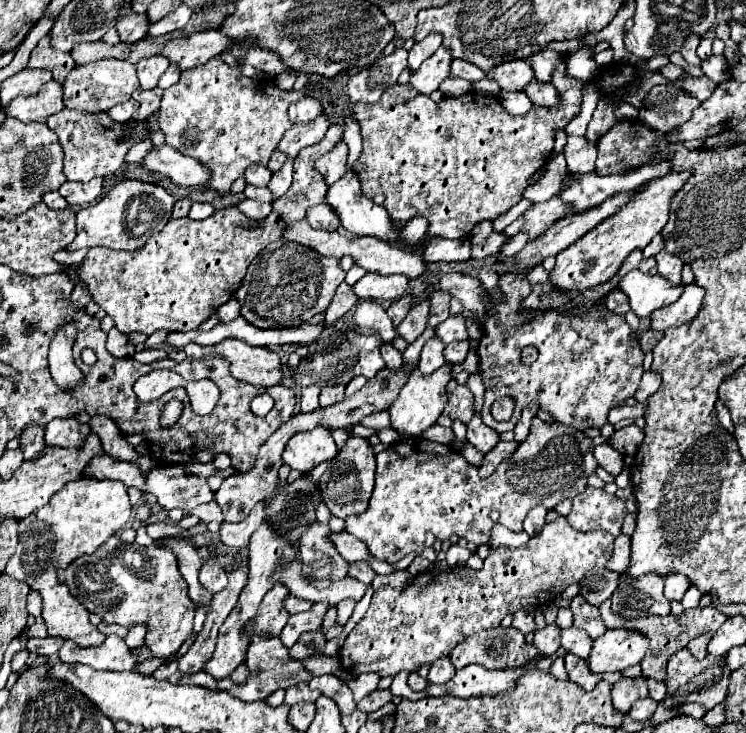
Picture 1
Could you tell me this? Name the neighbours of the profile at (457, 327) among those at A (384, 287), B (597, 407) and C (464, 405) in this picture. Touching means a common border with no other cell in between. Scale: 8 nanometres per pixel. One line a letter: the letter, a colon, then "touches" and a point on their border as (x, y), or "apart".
A: apart
B: touches (477, 345)
C: apart

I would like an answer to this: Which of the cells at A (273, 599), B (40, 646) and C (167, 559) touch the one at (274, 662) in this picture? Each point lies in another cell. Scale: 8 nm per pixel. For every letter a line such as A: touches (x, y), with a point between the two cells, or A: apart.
A: touches (265, 634)
B: apart
C: apart

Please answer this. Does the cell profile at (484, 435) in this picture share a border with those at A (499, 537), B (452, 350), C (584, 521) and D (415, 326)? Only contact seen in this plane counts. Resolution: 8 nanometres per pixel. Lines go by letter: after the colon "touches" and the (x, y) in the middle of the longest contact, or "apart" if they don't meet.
A: apart
B: apart
C: apart
D: apart

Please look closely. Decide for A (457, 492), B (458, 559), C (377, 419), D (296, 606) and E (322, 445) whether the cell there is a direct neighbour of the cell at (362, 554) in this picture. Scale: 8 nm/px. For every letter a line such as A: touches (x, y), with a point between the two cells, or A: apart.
A: touches (362, 541)
B: apart
C: apart
D: apart
E: apart

